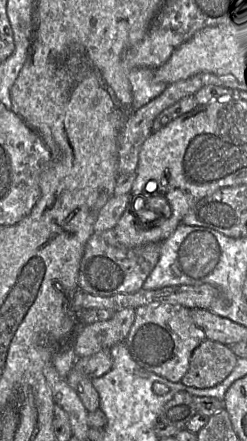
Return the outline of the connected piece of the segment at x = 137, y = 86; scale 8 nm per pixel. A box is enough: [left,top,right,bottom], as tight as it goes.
[128,68,168,110]

